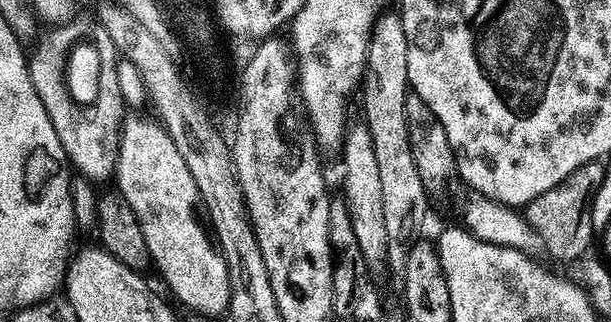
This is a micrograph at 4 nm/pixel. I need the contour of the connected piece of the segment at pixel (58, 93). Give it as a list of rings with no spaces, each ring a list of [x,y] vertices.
[[[70,22],[55,26],[38,43],[38,48],[28,55],[32,89],[36,89],[36,97],[44,104],[44,113],[48,113],[48,121],[52,121],[52,129],[56,129],[56,137],[60,137],[60,145],[64,145],[69,166],[79,175],[91,181],[106,181],[111,178],[106,172],[106,133],[92,133],[94,125],[100,123],[100,111],[95,103],[90,106],[78,104],[70,96],[66,87],[66,63],[69,61],[71,48],[74,47],[74,35],[78,35],[78,27]]]

